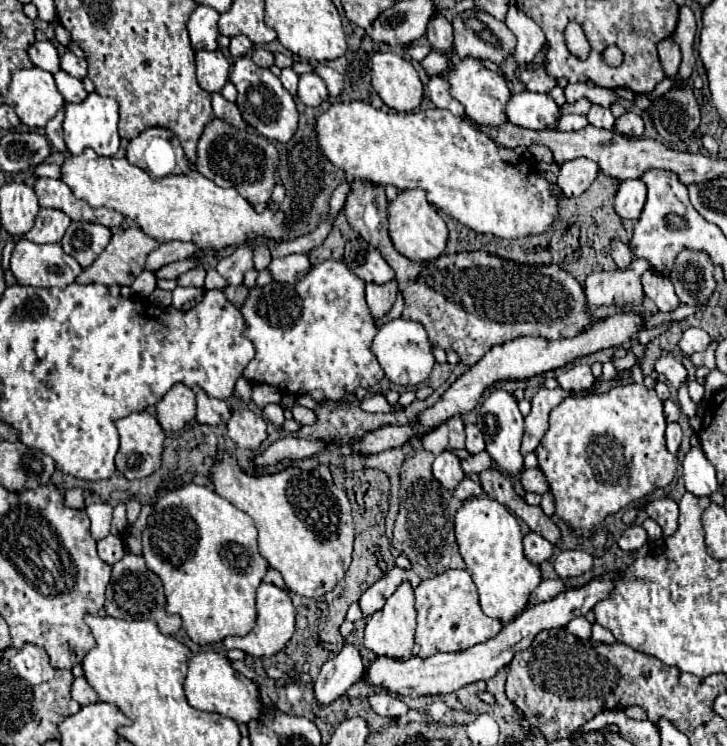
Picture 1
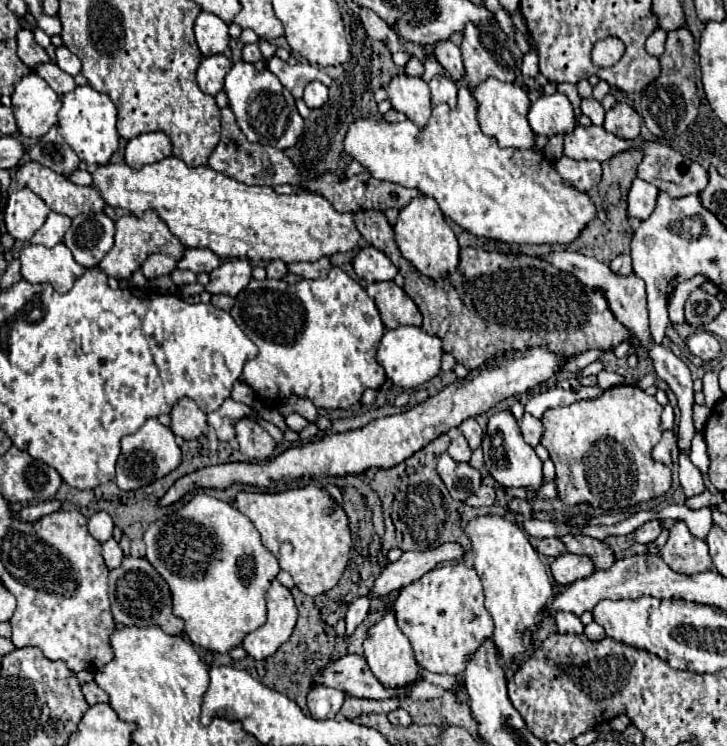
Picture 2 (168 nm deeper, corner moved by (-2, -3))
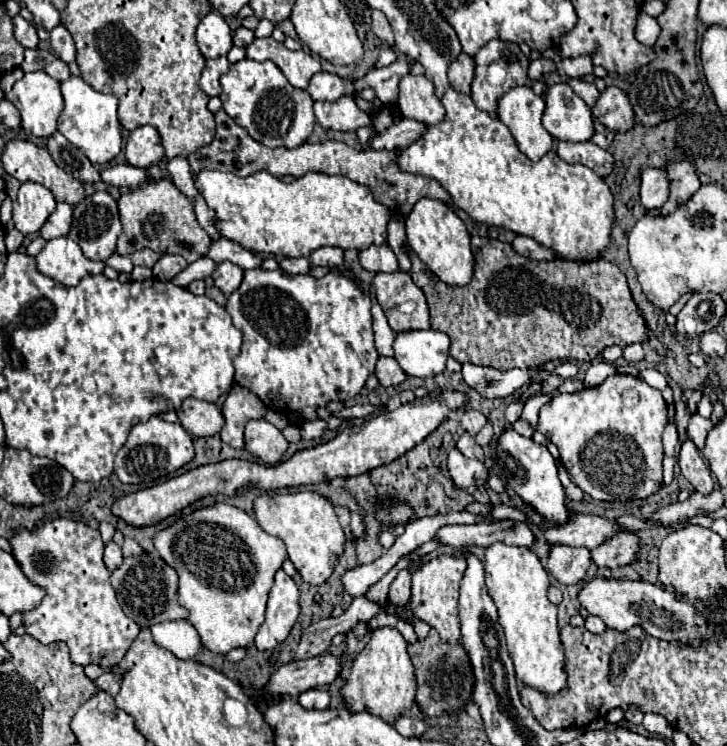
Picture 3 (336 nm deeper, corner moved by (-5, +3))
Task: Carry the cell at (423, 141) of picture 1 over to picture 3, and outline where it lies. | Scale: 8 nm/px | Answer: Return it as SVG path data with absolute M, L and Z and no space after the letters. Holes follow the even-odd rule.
M448 88L442 104L446 108L444 120L440 124L426 126L426 132L418 140L398 152L396 164L402 172L438 180L442 188L452 196L452 202L472 220L490 226L502 226L520 236L530 236L542 246L556 250L564 260L586 262L590 258L596 258L608 246L614 222L612 194L600 176L596 176L582 164L572 166L562 162L554 150L542 156L538 162L530 160L516 148L516 142L508 128L488 112L478 110L468 94Z

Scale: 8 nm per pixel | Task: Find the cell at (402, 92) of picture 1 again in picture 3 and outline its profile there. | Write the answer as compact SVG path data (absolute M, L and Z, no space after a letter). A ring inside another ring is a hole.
M408 74L400 80L398 106L404 118L418 120L426 126L438 124L444 118L444 106L434 94L434 86L426 76Z

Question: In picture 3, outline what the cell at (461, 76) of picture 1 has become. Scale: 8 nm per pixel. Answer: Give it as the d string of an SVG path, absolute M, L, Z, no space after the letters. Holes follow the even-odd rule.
M514 86L498 98L498 118L508 126L520 152L540 160L554 148L554 138L540 122L544 100L530 86Z

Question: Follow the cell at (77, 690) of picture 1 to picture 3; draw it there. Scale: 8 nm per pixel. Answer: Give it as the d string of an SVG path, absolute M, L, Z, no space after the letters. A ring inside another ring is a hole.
M106 670L100 678L96 678L94 684L96 684L100 690L108 692L110 696L116 696L118 690L120 690L120 680L118 680L118 676L114 676L110 670Z

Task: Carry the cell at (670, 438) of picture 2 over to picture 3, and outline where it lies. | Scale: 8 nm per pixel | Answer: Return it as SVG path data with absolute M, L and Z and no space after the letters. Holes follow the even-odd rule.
M664 456L663 459L663 482L668 486L670 482L673 481L674 477L674 467L676 463L676 458L674 456Z

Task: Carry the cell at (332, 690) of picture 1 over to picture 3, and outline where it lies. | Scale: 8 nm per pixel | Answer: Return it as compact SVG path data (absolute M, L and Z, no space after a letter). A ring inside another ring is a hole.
M306 690L298 696L298 702L302 708L314 708L314 710L324 710L330 706L330 692L328 690Z

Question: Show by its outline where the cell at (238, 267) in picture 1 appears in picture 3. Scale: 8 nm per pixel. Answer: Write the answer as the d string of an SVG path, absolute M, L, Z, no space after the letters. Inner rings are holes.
M230 262L218 264L214 274L212 274L214 284L224 292L224 296L230 296L234 290L238 290L238 284L242 282L242 276L244 276L244 270L238 268L236 264L230 264Z

